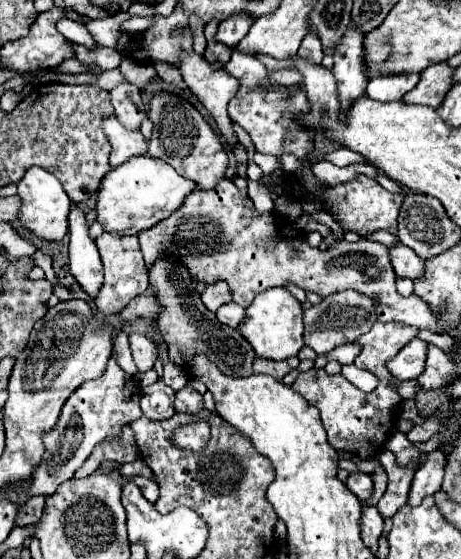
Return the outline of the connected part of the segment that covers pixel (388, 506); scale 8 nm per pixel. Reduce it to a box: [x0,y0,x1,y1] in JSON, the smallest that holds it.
[377,449,417,519]

